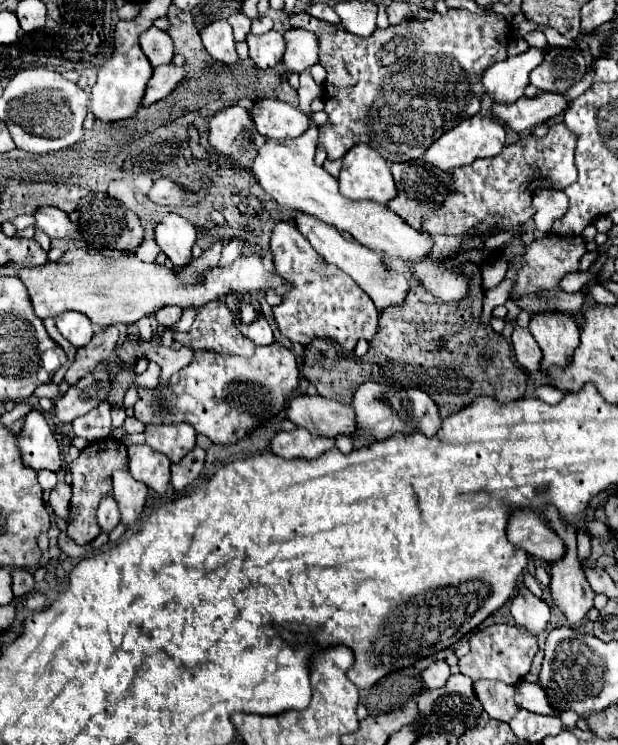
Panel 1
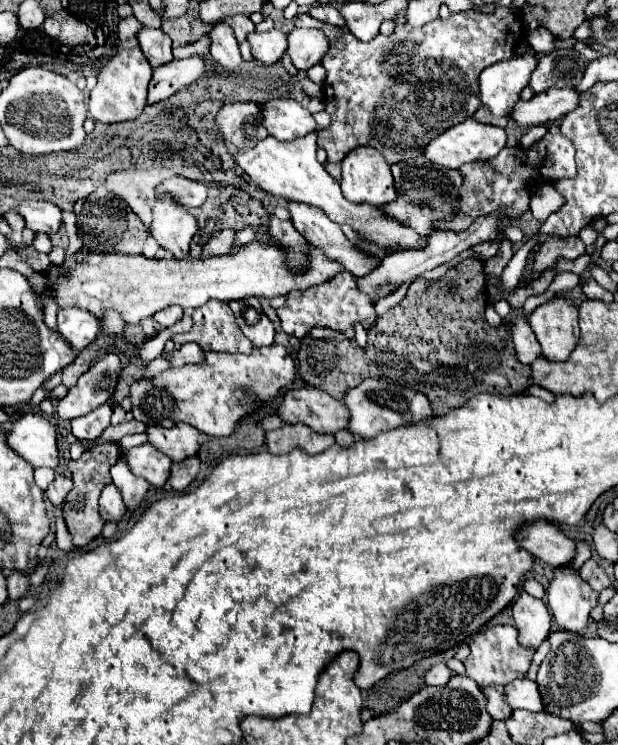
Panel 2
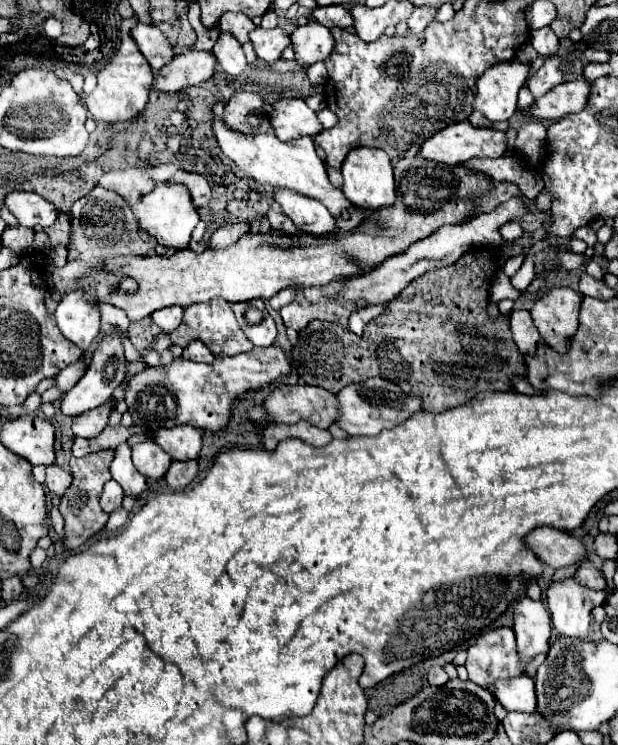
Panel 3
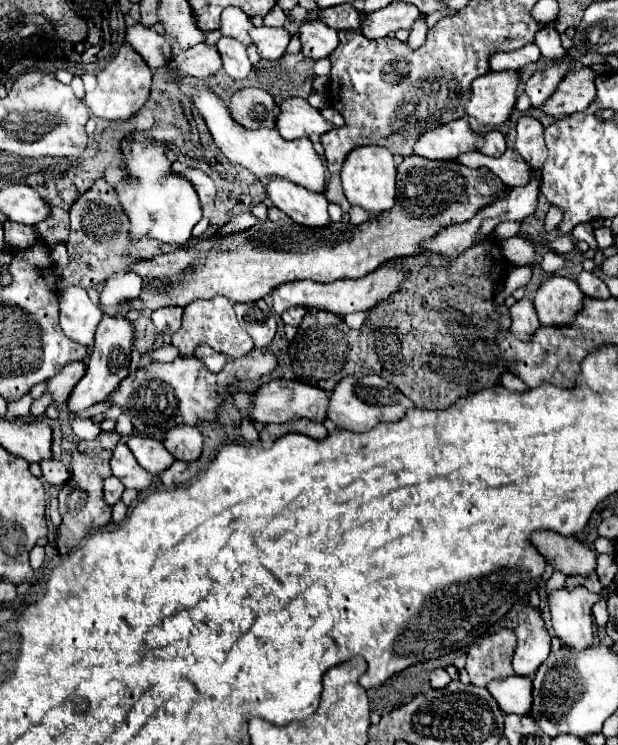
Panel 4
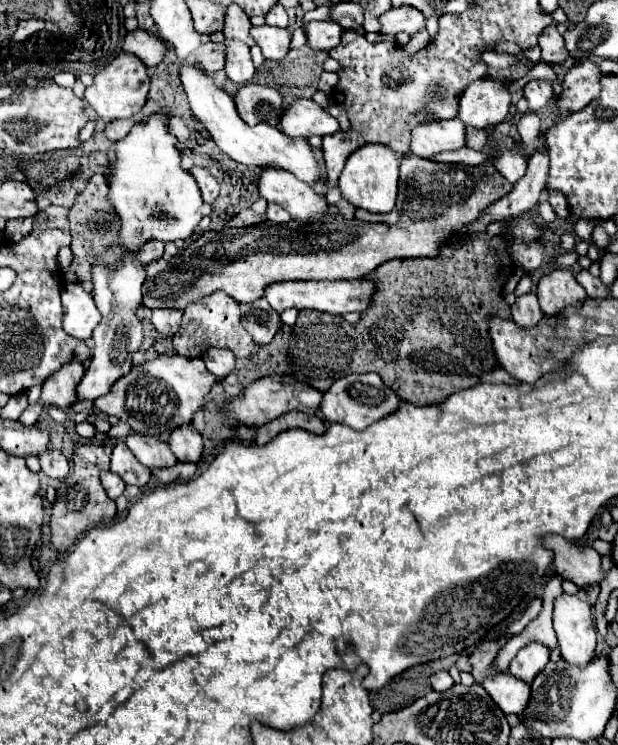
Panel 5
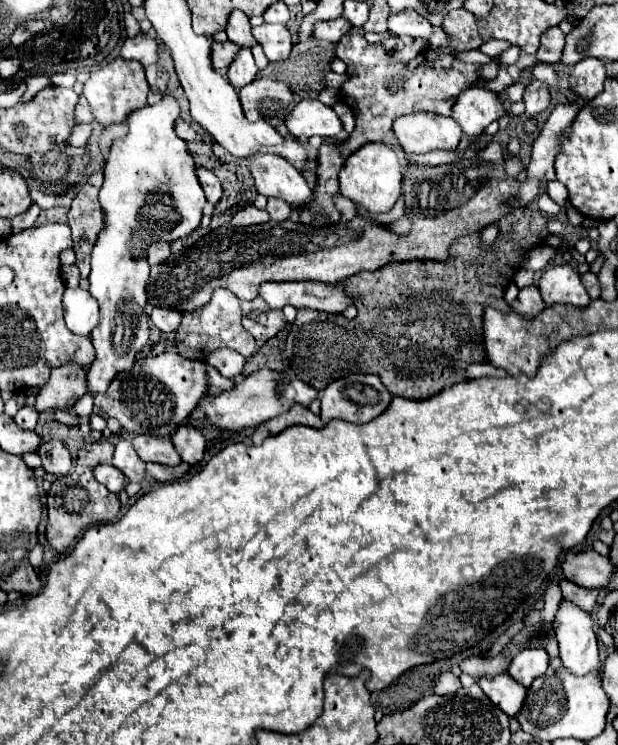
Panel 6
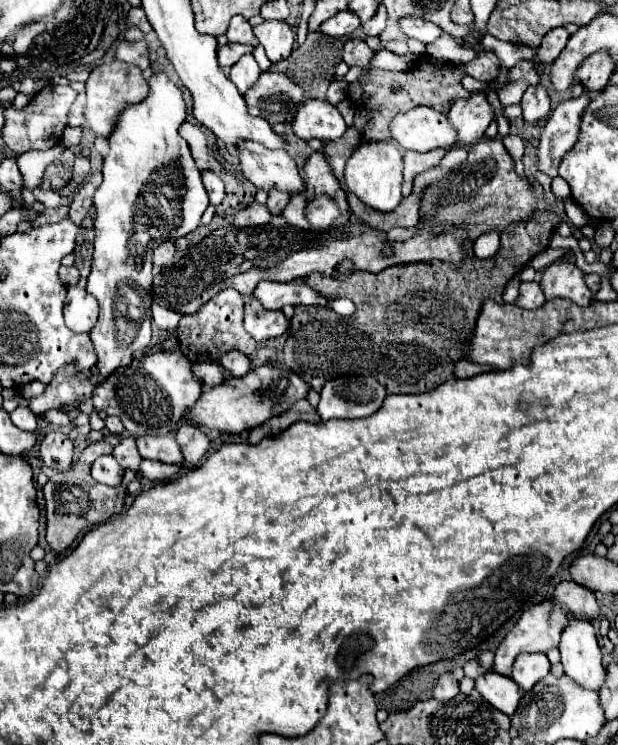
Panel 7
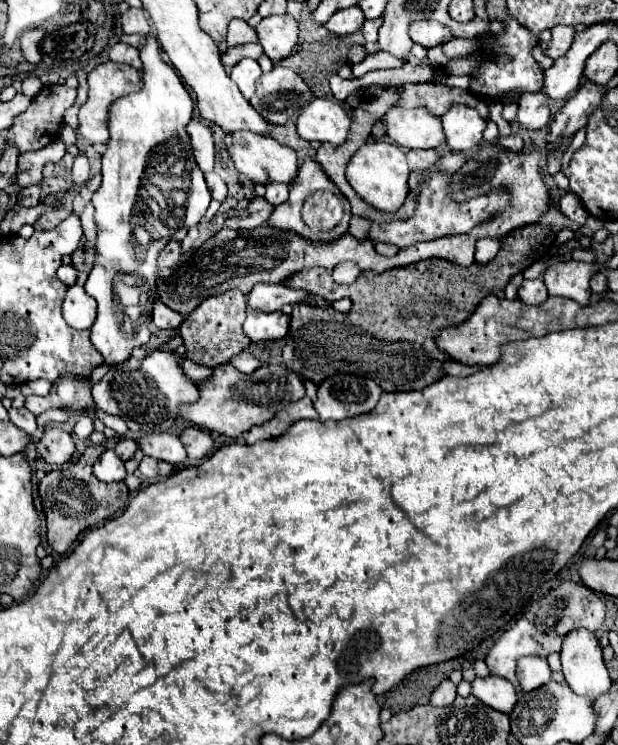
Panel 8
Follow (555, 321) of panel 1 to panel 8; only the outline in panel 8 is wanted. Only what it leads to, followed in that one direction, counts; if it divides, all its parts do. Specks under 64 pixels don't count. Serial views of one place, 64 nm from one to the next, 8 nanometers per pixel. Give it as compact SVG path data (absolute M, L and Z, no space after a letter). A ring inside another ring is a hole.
M576 260L550 264L544 270L544 284L548 296L564 296L572 298L580 306L588 306L590 302L590 276L598 272L596 264L584 264Z

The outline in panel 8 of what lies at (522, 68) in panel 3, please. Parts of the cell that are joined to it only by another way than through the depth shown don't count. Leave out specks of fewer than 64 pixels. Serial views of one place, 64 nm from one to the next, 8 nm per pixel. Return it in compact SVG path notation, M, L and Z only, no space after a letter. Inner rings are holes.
M454 104L442 116L442 124L446 132L446 144L452 150L460 150L460 152L468 152L476 148L486 128L486 120L480 118L476 110L464 104Z

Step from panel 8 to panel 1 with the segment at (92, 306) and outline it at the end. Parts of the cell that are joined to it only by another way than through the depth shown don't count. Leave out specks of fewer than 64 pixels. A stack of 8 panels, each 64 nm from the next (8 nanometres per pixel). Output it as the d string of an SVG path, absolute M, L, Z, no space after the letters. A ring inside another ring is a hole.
M80 312L58 314L56 316L56 328L76 348L88 344L90 338L94 336L92 322L88 322L88 318L84 318L84 314L80 314Z

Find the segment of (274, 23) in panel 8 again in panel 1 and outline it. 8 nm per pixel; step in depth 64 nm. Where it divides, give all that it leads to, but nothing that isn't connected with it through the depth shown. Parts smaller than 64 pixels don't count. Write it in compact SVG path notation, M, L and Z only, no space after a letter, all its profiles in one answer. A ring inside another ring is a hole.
M270 30L262 36L248 34L246 42L248 42L248 54L258 68L268 70L268 68L274 68L282 60L284 38L278 30Z

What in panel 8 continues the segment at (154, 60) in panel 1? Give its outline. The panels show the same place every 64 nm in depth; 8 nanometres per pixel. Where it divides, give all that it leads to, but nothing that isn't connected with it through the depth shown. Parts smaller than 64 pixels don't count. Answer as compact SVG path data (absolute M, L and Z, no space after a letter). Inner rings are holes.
M118 42L118 44L114 44L114 46L110 48L108 56L110 56L112 62L124 62L124 64L134 66L136 70L142 70L140 52L138 52L138 48L134 48L134 46L128 46L128 44Z

